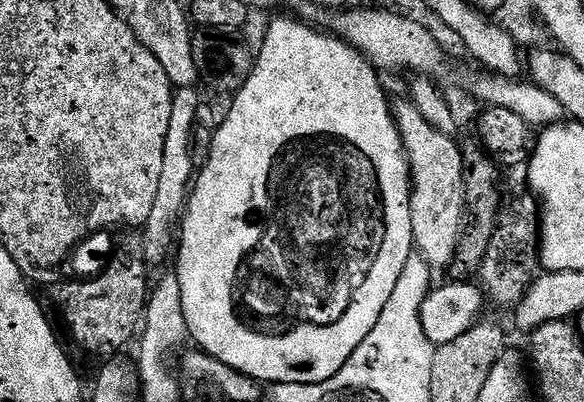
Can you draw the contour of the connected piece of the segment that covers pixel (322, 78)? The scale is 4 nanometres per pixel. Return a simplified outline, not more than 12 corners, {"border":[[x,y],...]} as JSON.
{"border":[[279,18],[177,238],[192,339],[321,384],[413,253],[380,71]]}

